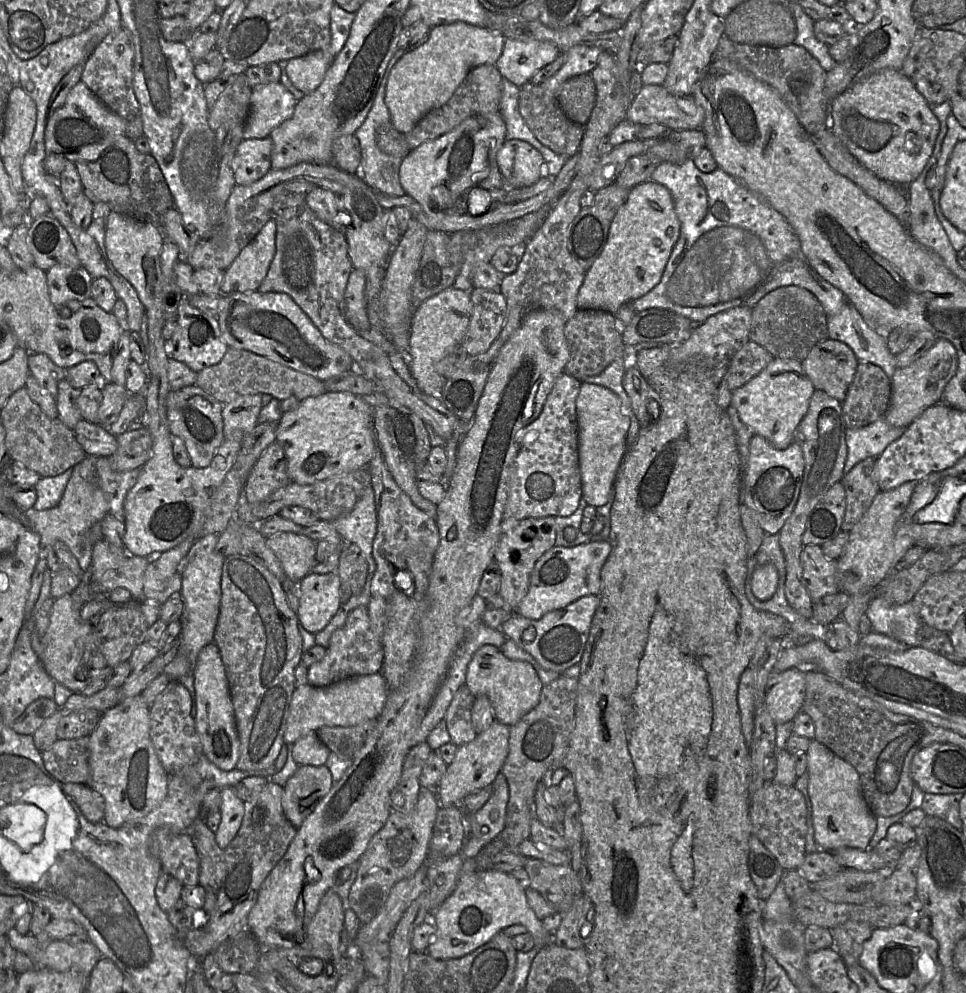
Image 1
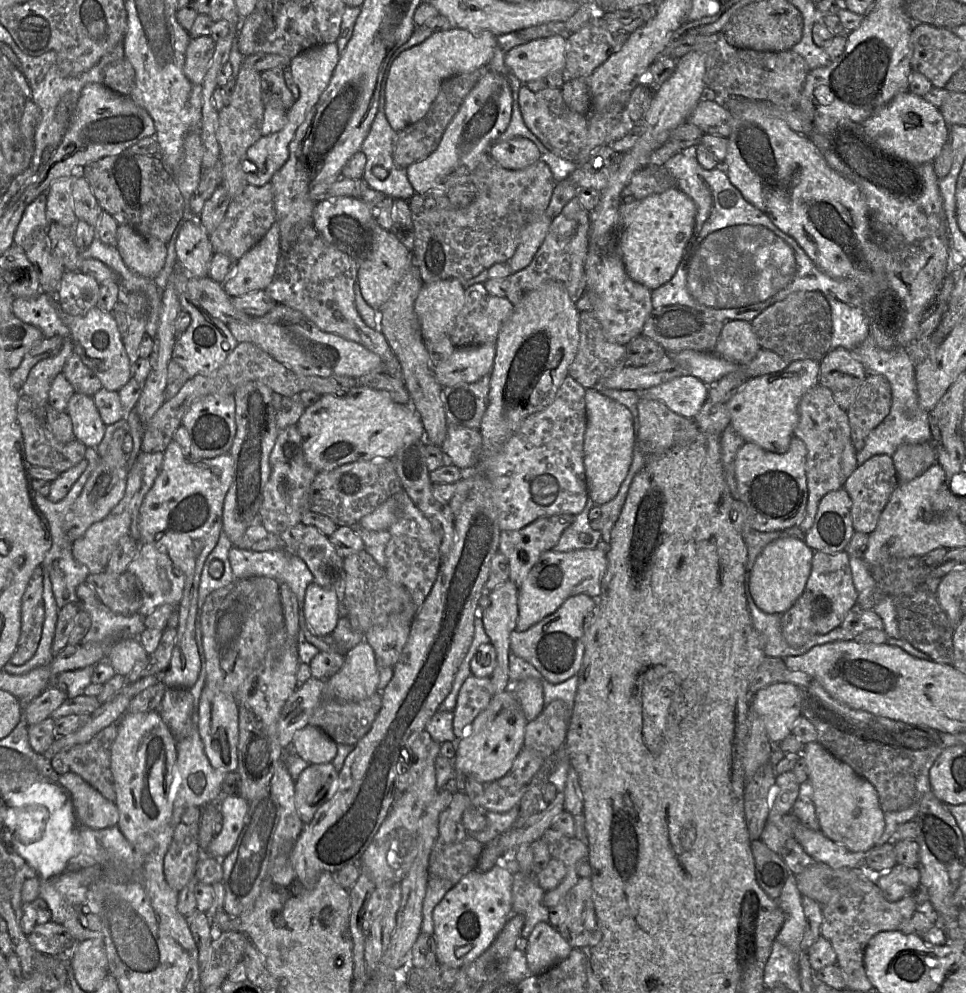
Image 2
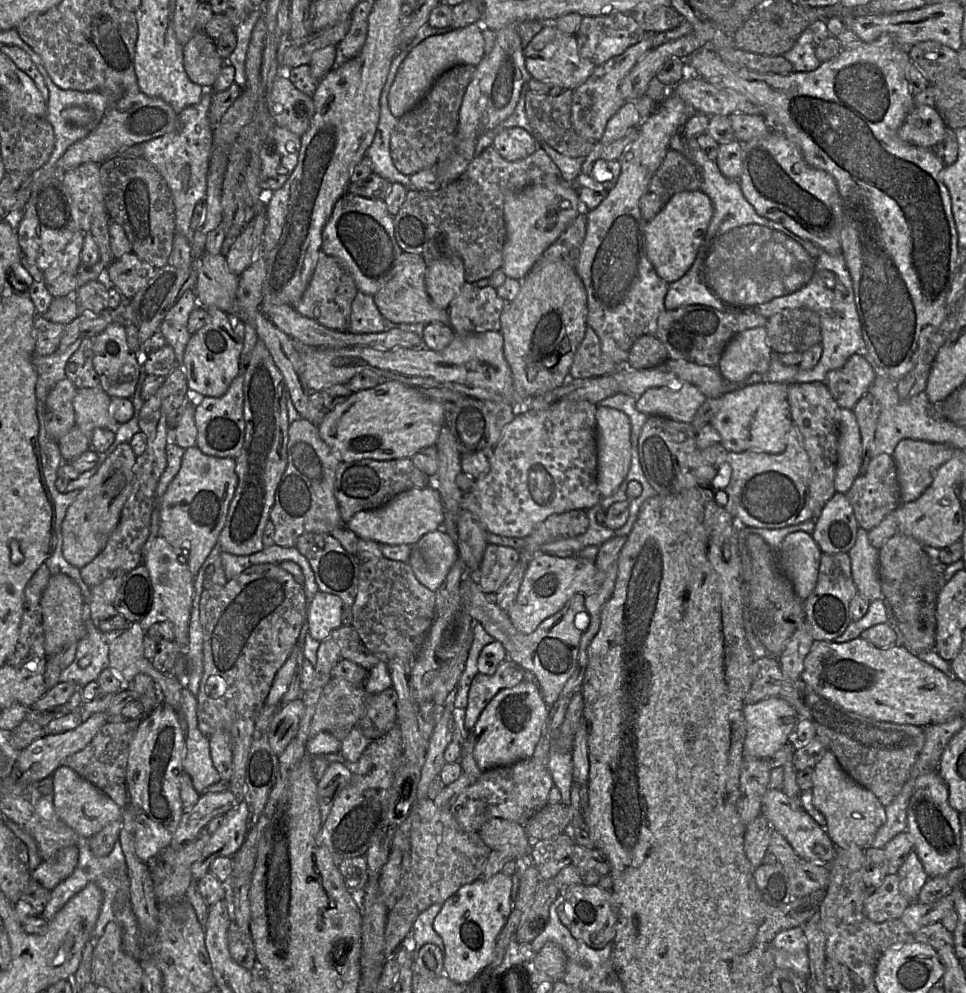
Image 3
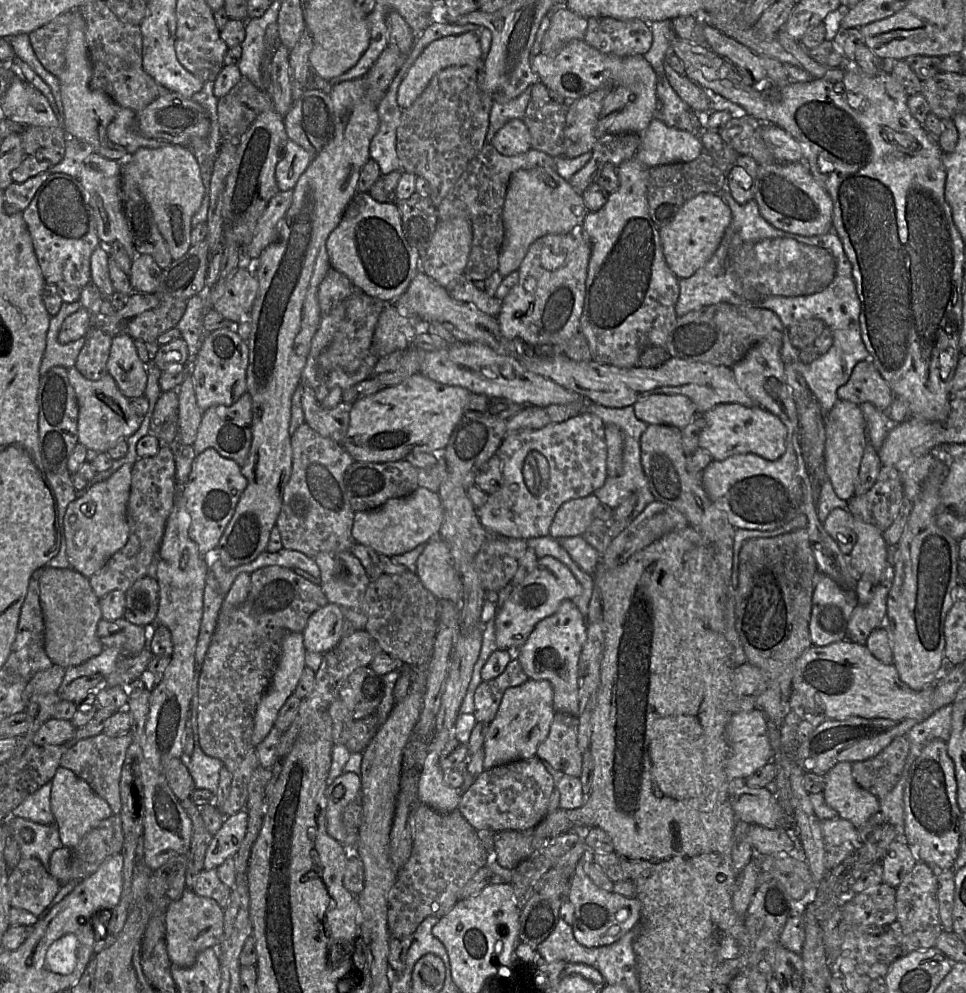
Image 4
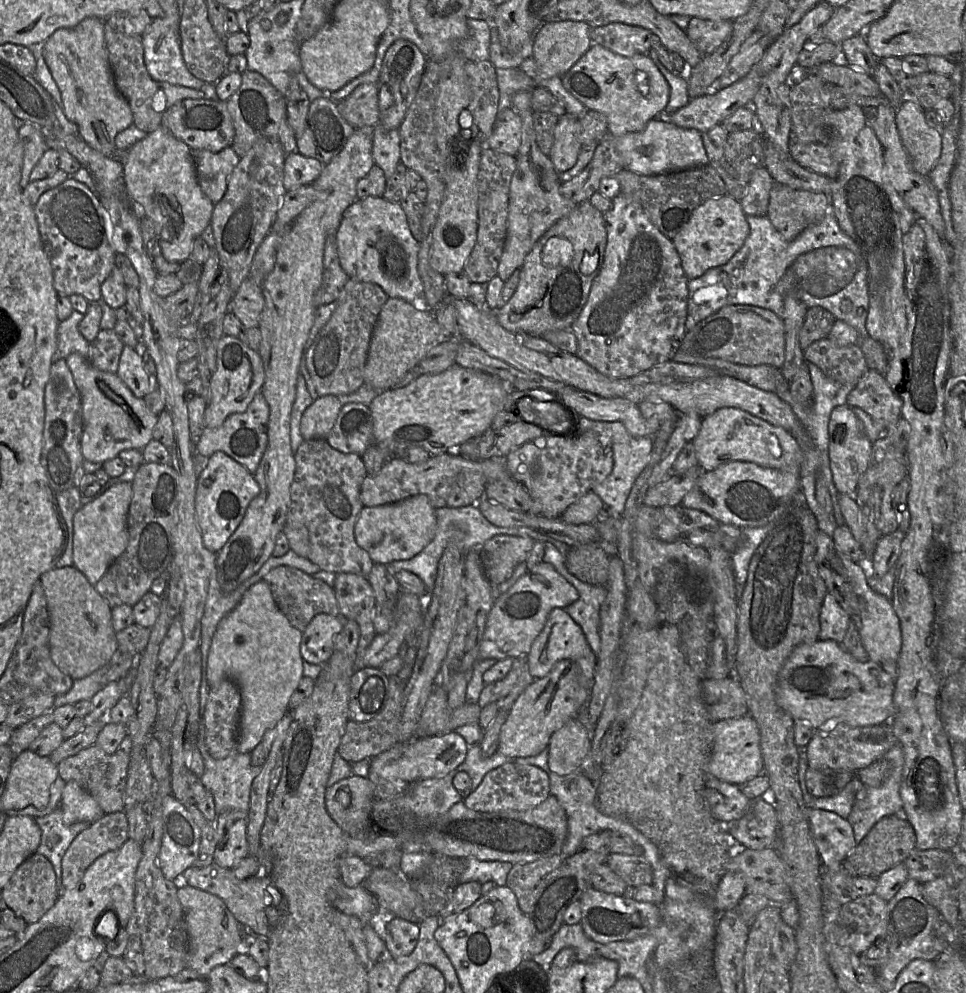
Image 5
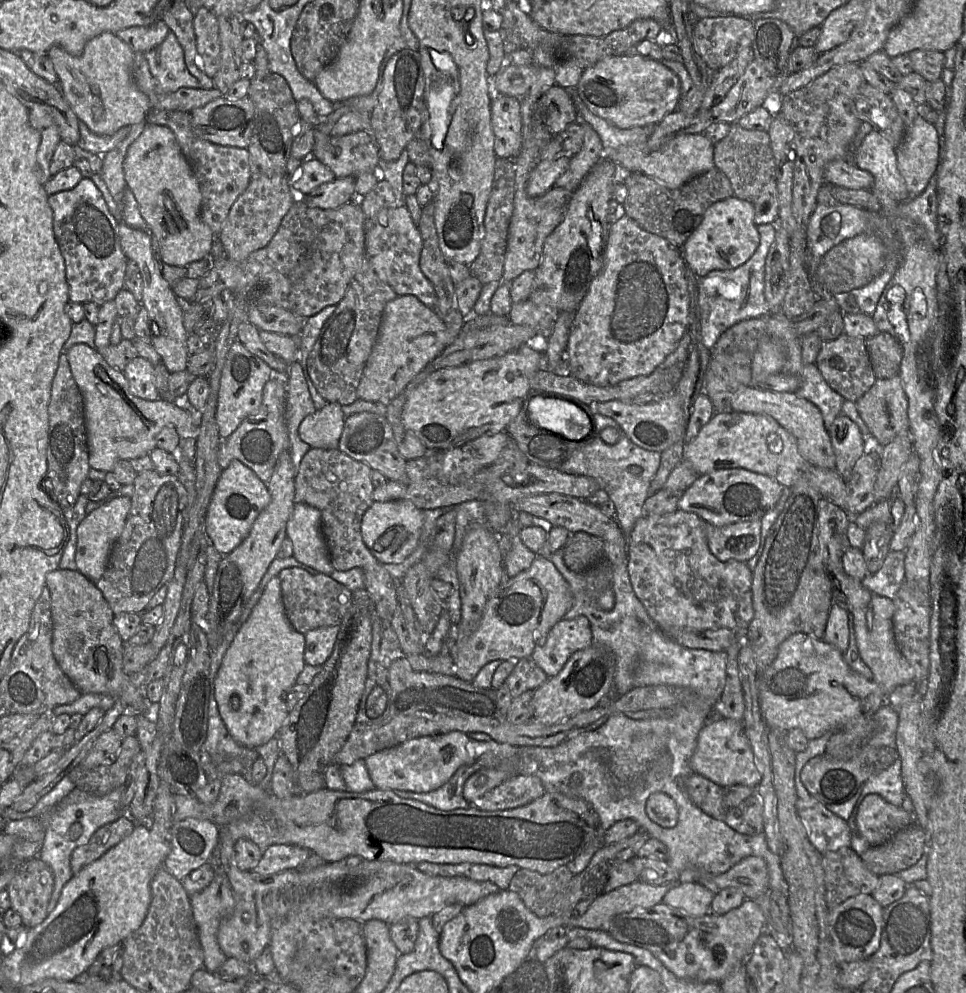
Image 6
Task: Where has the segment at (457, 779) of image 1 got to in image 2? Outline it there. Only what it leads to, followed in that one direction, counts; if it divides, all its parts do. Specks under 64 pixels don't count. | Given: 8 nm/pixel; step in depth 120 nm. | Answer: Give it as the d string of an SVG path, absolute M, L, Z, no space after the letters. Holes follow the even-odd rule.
M510 689L493 695L488 706L456 742L457 752L452 760L455 774L472 776L482 784L497 781L506 775L524 747L527 724L524 712Z

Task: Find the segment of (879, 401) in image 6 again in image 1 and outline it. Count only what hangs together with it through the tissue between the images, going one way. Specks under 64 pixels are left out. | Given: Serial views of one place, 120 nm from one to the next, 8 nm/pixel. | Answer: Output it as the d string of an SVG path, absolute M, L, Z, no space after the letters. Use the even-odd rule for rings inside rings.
M830 338L816 344L801 361L815 389L840 402L846 398L859 362L850 347Z

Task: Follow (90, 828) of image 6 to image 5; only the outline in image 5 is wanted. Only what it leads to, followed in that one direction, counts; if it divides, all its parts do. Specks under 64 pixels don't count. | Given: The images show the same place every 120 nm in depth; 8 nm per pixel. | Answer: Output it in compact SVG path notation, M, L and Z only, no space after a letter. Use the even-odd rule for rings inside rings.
M61 777L56 779L50 788L49 802L43 809L29 805L21 810L10 812L16 813L19 816L30 816L34 818L40 827L41 843L36 853L45 856L54 867L59 889L58 899L67 890L63 888L61 880L62 858L74 838L91 825L90 822L77 822L71 825L66 825L63 822L62 811L59 806L65 785L66 781Z

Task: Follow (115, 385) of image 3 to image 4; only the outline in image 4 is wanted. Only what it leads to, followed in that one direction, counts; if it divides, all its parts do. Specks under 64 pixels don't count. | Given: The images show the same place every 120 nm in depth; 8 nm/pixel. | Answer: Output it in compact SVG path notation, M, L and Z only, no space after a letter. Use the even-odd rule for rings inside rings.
M129 335L113 337L107 371L125 397L135 399L144 395L148 380L147 370L138 356L133 338Z

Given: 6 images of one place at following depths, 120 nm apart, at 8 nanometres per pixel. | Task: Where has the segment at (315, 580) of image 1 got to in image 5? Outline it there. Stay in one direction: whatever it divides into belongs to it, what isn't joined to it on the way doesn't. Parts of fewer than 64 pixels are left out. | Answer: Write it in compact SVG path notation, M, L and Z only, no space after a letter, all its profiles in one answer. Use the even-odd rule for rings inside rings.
M330 614L316 615L301 641L301 655L304 661L324 665L332 656L337 635L342 631L345 619Z

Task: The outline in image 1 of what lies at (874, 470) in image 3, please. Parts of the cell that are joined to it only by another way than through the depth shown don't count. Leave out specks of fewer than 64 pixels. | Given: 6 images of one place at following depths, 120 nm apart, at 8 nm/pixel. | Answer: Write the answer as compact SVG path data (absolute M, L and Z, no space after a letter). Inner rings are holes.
M867 458L844 475L842 483L846 492L846 509L842 531L850 531L864 516L874 498L880 492L873 480L875 458Z

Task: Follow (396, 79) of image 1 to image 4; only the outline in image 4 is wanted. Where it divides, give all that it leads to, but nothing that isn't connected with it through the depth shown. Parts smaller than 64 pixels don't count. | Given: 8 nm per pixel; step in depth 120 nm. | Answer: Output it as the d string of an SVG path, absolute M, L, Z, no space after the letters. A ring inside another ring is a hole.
M474 32L447 36L431 42L415 60L397 91L397 103L402 109L409 108L426 89L433 76L444 68L474 63L482 59L479 36Z

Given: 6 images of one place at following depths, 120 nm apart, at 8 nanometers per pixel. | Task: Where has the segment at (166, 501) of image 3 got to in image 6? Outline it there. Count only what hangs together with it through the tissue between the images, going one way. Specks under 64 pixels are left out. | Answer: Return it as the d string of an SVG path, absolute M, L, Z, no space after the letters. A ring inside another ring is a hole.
M232 460L229 466L221 471L207 510L205 531L209 542L222 555L231 553L247 538L255 520L270 501L267 485L255 472L239 460Z

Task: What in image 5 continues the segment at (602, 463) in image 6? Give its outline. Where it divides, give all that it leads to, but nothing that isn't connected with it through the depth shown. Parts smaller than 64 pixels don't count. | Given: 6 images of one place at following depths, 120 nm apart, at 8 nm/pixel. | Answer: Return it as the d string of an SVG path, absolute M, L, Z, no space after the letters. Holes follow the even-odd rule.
M575 416L569 436L579 436L586 431L593 431L600 442L609 446L613 452L614 465L612 472L599 484L594 486L592 491L598 495L602 502L608 504L614 511L616 516L621 516L629 493L638 476L649 464L653 450L653 436L635 437L632 436L624 424L619 421L600 421L592 420L587 417Z

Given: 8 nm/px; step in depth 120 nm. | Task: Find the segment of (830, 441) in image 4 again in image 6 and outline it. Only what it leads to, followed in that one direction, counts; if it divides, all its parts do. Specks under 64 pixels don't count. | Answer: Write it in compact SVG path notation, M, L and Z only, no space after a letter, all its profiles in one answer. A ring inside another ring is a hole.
M843 414L834 419L828 433L836 457L834 470L847 480L855 464L870 445L866 442L858 425Z

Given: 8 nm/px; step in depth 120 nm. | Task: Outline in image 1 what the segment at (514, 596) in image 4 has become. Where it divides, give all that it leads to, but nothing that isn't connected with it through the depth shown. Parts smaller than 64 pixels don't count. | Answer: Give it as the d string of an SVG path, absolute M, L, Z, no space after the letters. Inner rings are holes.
M609 540L590 541L570 547L554 545L535 564L528 592L515 611L526 618L539 620L548 612L563 609L583 596L599 596L601 570L611 551Z

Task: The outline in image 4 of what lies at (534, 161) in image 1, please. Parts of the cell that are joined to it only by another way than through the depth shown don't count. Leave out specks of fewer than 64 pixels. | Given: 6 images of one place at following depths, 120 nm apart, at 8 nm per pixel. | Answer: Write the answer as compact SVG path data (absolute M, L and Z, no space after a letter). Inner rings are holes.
M514 118L506 122L490 142L505 156L515 156L531 149L531 135L523 119Z

